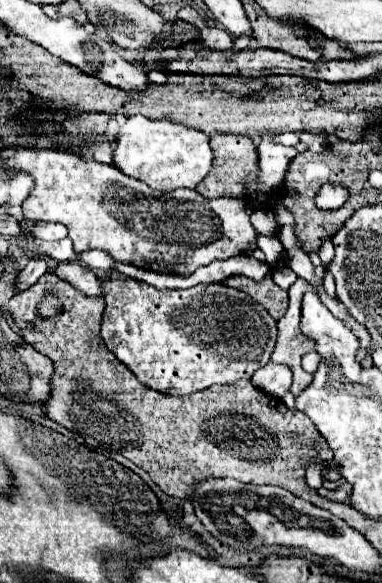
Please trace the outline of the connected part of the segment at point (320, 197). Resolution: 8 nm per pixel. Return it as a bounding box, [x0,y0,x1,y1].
[315,183,349,211]

